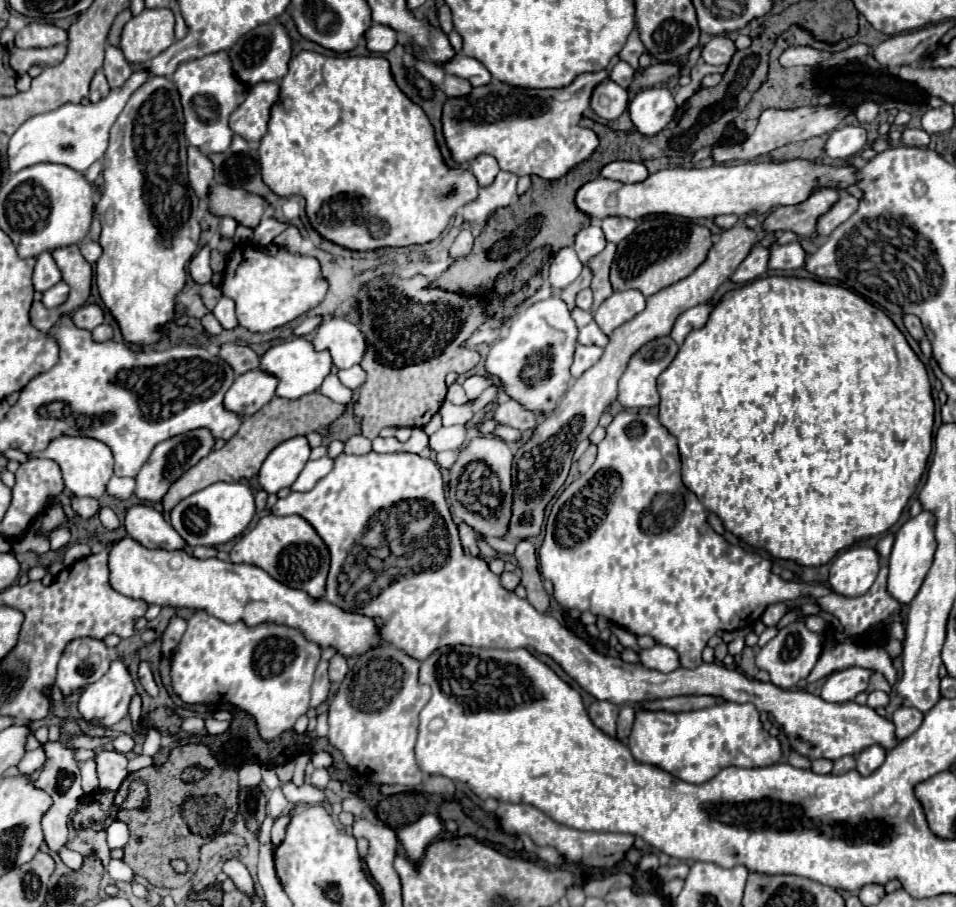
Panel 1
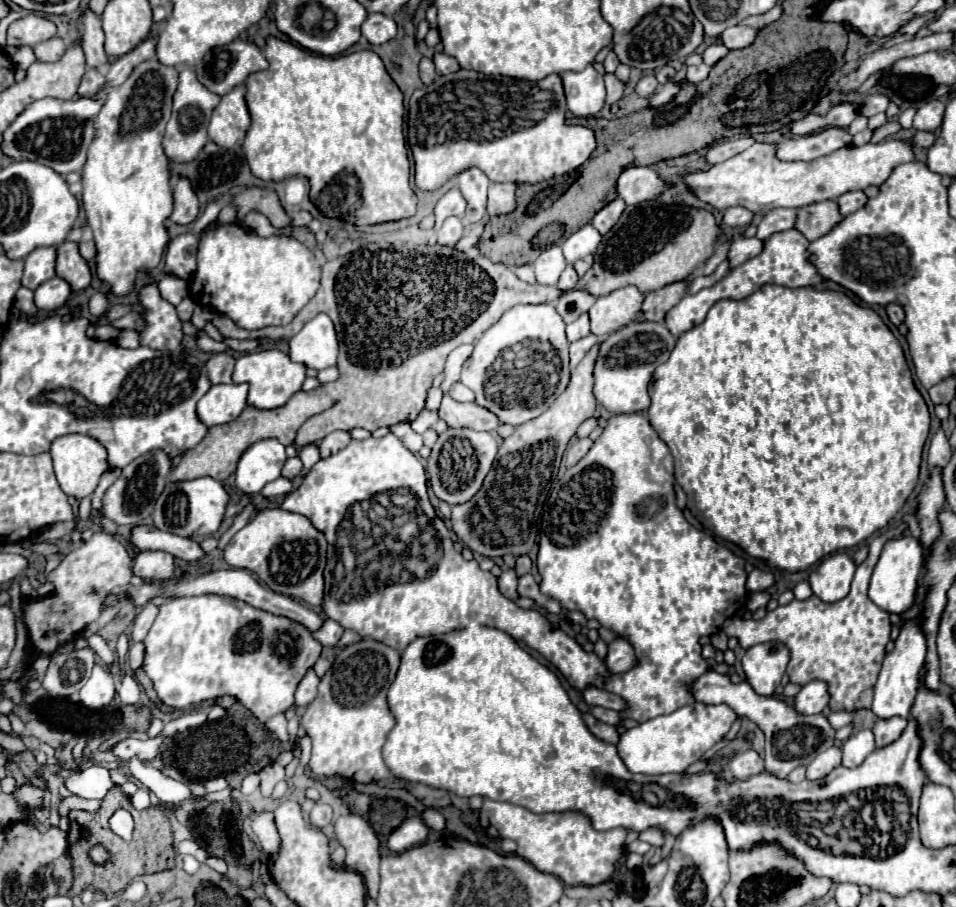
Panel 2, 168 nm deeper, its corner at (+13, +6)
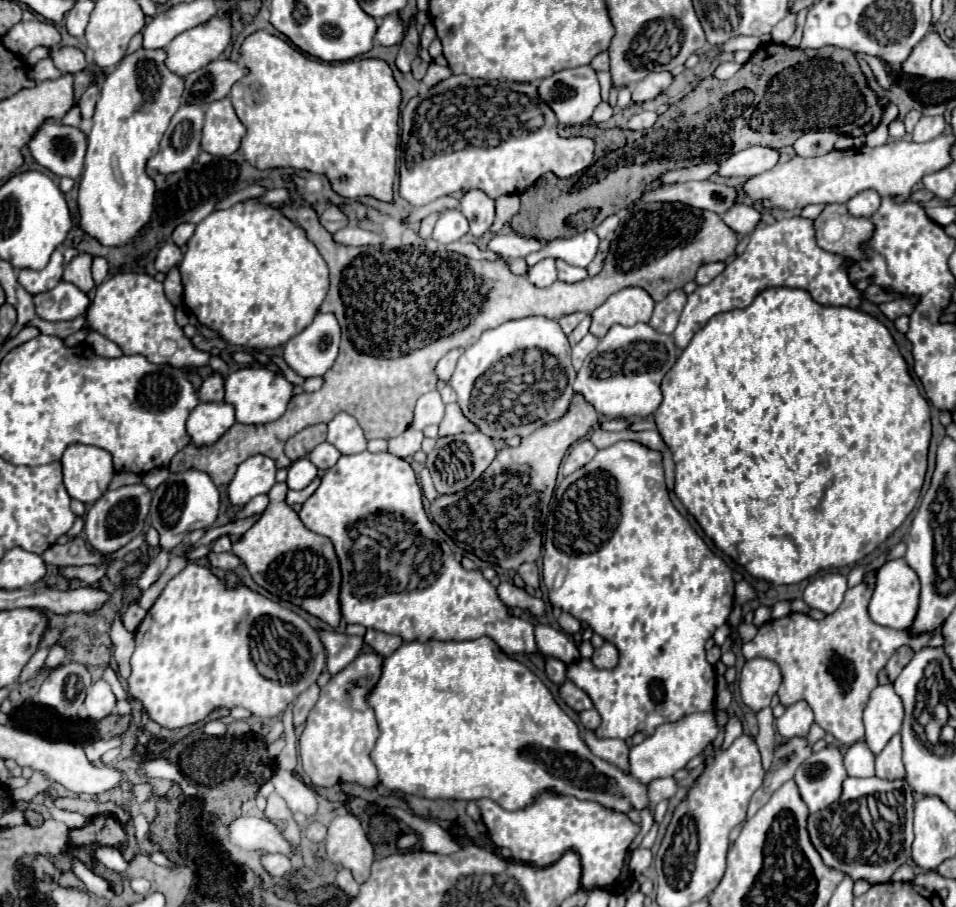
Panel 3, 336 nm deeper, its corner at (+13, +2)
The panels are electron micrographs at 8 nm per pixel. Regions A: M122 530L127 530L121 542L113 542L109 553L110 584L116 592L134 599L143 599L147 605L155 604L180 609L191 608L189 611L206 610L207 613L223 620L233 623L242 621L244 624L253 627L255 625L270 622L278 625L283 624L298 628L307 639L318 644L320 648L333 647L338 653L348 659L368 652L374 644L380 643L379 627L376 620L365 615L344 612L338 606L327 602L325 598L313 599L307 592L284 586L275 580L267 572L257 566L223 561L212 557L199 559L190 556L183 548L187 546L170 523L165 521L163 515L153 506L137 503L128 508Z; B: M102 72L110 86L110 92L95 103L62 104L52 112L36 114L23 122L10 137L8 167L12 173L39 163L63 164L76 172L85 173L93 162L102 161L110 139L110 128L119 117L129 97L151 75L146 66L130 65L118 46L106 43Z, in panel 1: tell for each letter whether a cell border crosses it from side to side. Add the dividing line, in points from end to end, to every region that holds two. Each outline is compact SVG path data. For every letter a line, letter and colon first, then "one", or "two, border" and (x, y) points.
A: two, border (125, 536), (132, 537), (142, 545), (152, 549), (183, 550)
B: two, border (134, 68), (123, 83), (110, 87)

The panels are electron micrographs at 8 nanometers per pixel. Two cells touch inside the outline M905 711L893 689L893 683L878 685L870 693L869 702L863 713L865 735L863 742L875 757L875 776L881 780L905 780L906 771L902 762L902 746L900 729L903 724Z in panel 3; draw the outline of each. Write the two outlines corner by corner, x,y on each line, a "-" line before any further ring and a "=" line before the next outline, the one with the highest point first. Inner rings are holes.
893,683
878,685
870,693
863,713
863,742
874,757
882,752
891,738
900,733
904,716
904,708
893,689
=
900,733
891,738
882,752
875,756
875,776
888,781
906,779

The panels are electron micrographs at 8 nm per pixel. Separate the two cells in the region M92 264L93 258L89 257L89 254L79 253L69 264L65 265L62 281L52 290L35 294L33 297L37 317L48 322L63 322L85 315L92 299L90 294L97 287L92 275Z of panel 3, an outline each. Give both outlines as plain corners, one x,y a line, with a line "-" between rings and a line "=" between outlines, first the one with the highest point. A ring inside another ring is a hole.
79,253
64,267
62,281
74,284
82,292
92,294
97,284
92,275
93,258
89,254
=
61,281
48,292
33,297
37,317
48,322
75,320
86,314
92,296
74,284

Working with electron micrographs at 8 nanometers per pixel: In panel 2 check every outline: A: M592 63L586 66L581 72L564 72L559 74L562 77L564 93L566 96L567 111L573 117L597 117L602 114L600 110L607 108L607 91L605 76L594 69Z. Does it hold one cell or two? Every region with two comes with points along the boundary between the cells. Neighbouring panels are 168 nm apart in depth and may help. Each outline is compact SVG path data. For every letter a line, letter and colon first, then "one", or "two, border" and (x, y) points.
A: one

